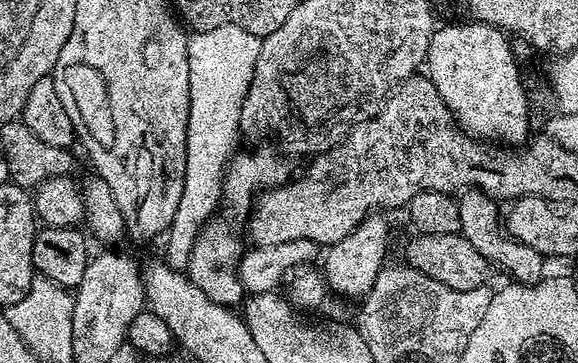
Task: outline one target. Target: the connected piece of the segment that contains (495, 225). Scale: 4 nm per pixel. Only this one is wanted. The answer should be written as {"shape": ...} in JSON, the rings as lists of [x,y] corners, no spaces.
{"shape":[[[470,188],[458,198],[461,211],[461,227],[459,232],[492,266],[500,265],[508,273],[512,282],[520,285],[536,285],[543,280],[545,258],[543,254],[533,251],[529,243],[521,243],[516,237],[511,236],[505,228],[504,218],[501,216],[500,202],[494,197],[488,197],[481,189]]]}

